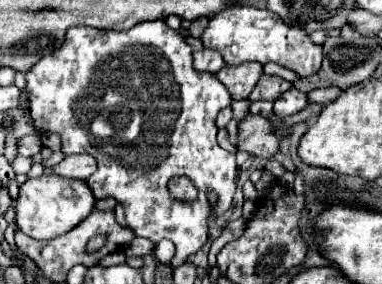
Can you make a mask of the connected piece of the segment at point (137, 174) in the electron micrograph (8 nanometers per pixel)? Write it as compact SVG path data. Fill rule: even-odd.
M147 21L143 25L135 25L135 29L129 29L129 31L103 31L103 29L95 29L95 27L75 27L75 29L69 29L67 31L67 39L63 43L61 49L57 49L55 53L51 55L45 55L41 57L33 67L31 71L27 71L27 91L29 91L29 113L35 121L35 127L37 131L47 131L47 133L59 133L61 135L61 151L63 153L91 153L95 155L97 159L97 173L93 173L89 179L87 179L87 185L93 189L93 195L95 197L115 197L117 201L123 203L123 209L125 209L125 221L131 229L135 229L135 233L139 237L147 237L151 239L153 243L159 243L161 239L169 239L175 243L177 247L177 253L171 261L171 267L179 267L181 263L187 261L187 257L195 251L199 251L205 243L207 243L207 237L209 237L209 227L207 227L207 217L211 213L211 205L209 205L209 199L207 199L207 193L209 191L215 191L219 195L219 213L225 213L229 207L231 207L231 199L235 195L235 183L237 183L237 163L235 163L235 155L221 149L217 145L217 125L215 125L215 119L219 115L221 109L225 109L229 103L231 103L231 95L229 91L225 89L225 85L215 77L215 73L203 73L203 71L197 71L193 67L193 51L191 47L187 45L185 37L171 29L165 21ZM175 175L187 175L195 187L199 189L199 195L193 203L175 203L173 197L169 197L167 193L167 181Z

